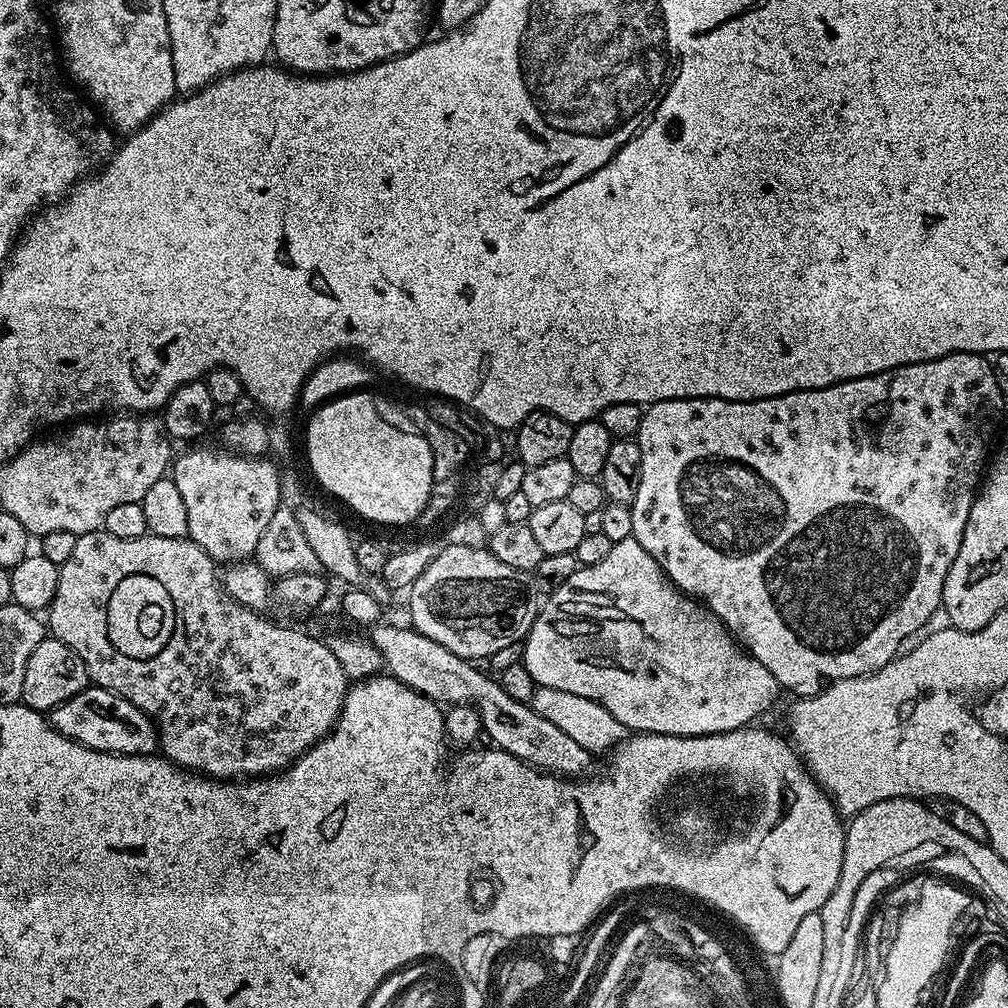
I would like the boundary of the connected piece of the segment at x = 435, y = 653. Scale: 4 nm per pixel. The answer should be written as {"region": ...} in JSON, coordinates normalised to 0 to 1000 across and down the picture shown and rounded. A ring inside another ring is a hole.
{"region":[[[378,617],[368,624],[367,637],[379,649],[381,663],[384,670],[391,672],[395,677],[399,677],[405,683],[409,683],[415,688],[423,692],[432,694],[438,700],[468,700],[476,709],[476,721],[479,729],[485,730],[487,737],[493,742],[497,742],[502,748],[510,748],[518,756],[522,756],[528,762],[537,763],[547,769],[557,772],[579,772],[584,769],[587,762],[588,747],[583,746],[562,724],[554,724],[548,714],[538,712],[528,703],[527,698],[510,696],[502,685],[498,685],[495,674],[483,671],[480,667],[475,667],[473,660],[466,655],[459,655],[454,649],[446,649],[442,641],[435,641],[435,637],[427,637],[419,629],[415,629],[413,624],[408,621],[396,623],[393,619]]]}

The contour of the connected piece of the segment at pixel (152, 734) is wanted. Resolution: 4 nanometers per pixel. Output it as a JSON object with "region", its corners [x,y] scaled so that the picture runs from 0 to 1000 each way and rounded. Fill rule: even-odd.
{"region":[[[88,681],[81,688],[73,688],[73,692],[52,703],[50,717],[65,732],[89,744],[118,750],[150,750],[157,742],[157,723],[151,713],[107,683]]]}

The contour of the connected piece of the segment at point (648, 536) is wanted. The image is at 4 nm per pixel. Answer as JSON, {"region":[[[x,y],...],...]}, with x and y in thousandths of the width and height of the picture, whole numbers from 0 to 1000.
{"region":[[[943,349],[940,353],[936,353],[930,357],[916,357],[910,361],[891,363],[866,373],[840,377],[827,383],[809,385],[799,389],[781,389],[768,395],[756,395],[755,397],[662,397],[661,399],[644,401],[639,405],[637,423],[633,430],[633,439],[637,446],[637,462],[635,463],[633,490],[625,502],[629,514],[627,535],[635,539],[637,546],[641,546],[641,550],[645,550],[645,554],[649,554],[649,558],[653,558],[653,562],[657,562],[659,568],[671,578],[671,582],[676,587],[680,587],[688,595],[693,595],[699,603],[706,606],[720,620],[730,638],[739,647],[752,653],[752,657],[756,657],[756,661],[760,661],[760,665],[764,665],[764,669],[768,669],[768,673],[779,688],[787,687],[787,691],[790,692],[811,690],[827,675],[862,671],[863,668],[869,667],[875,661],[879,661],[885,655],[890,654],[891,648],[898,642],[898,640],[896,641],[897,635],[903,634],[928,607],[934,606],[935,585],[938,577],[938,569],[942,565],[946,554],[950,554],[950,542],[954,542],[954,530],[958,526],[958,514],[962,514],[962,502],[968,497],[969,487],[978,468],[978,457],[982,452],[980,439],[987,435],[988,424],[992,421],[992,408],[996,405],[996,393],[992,390],[991,379],[993,380],[985,358],[979,352],[971,349]]]}

